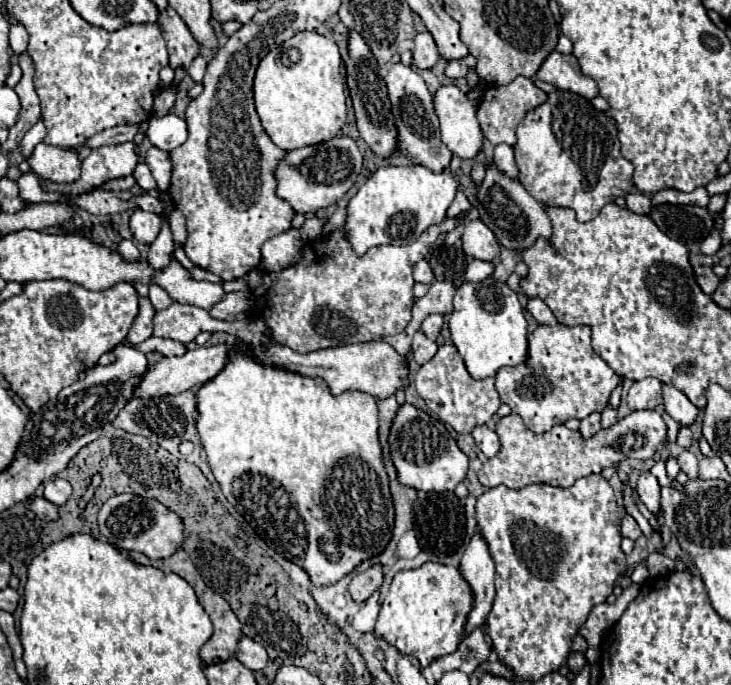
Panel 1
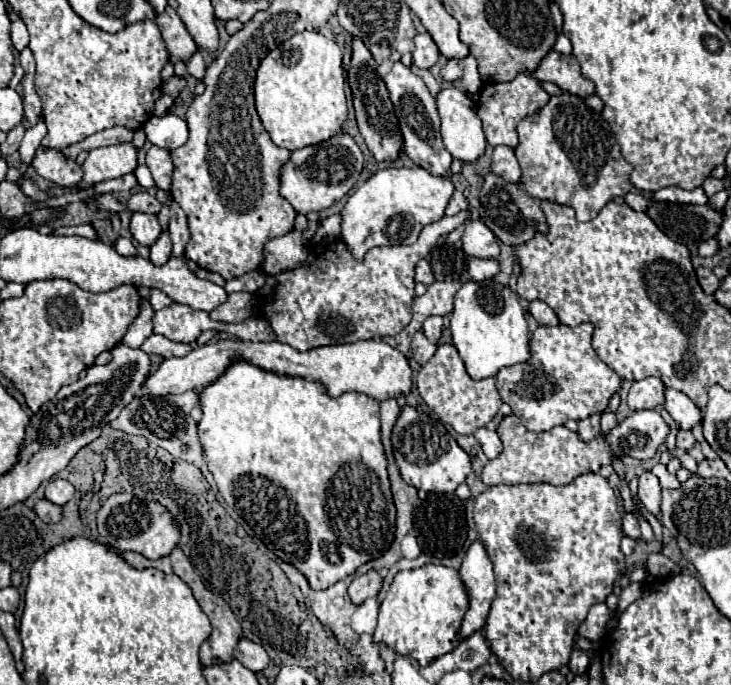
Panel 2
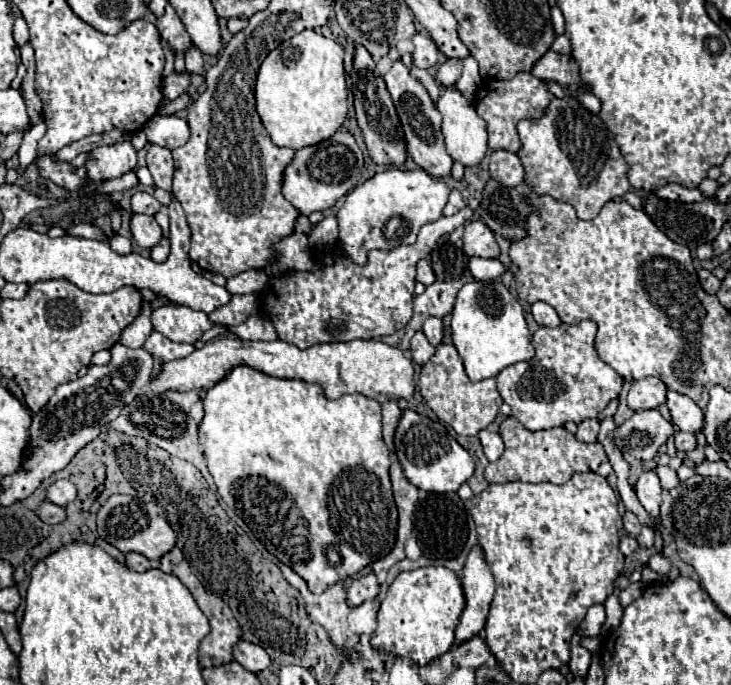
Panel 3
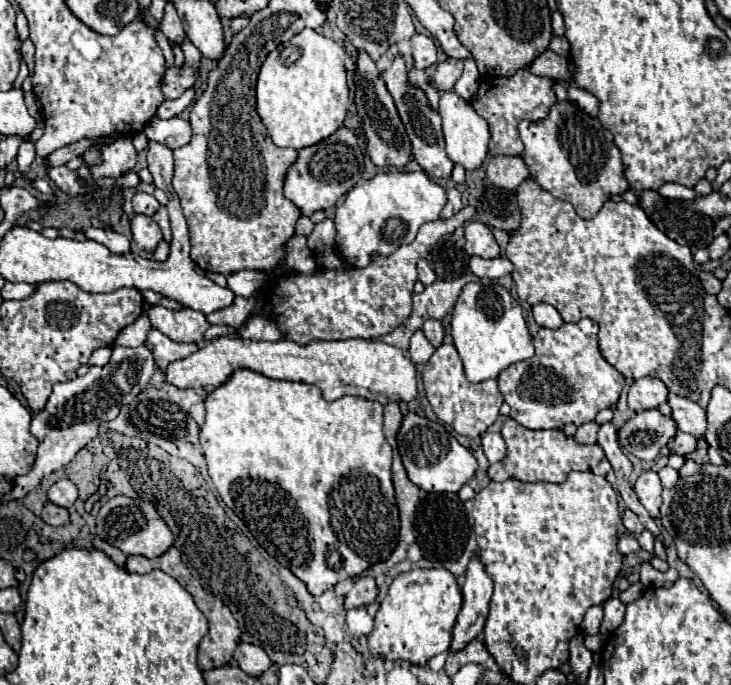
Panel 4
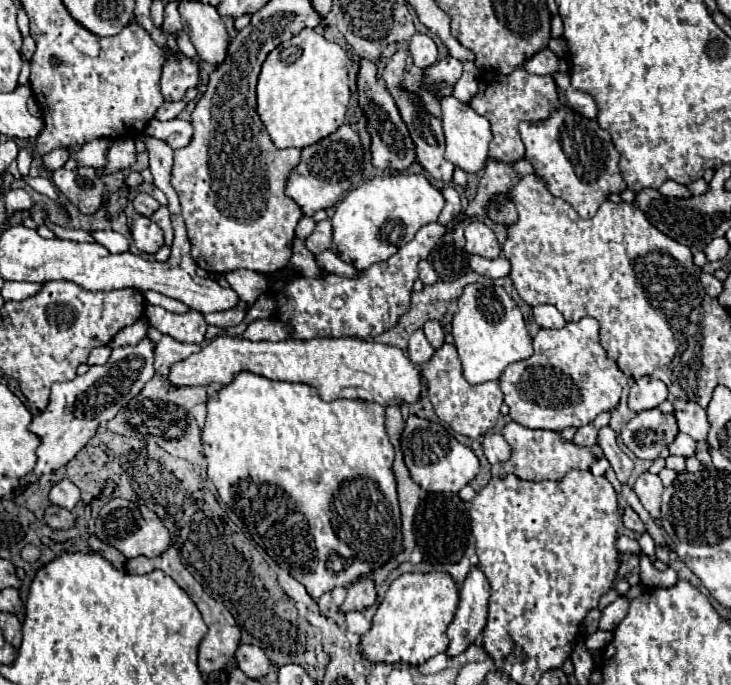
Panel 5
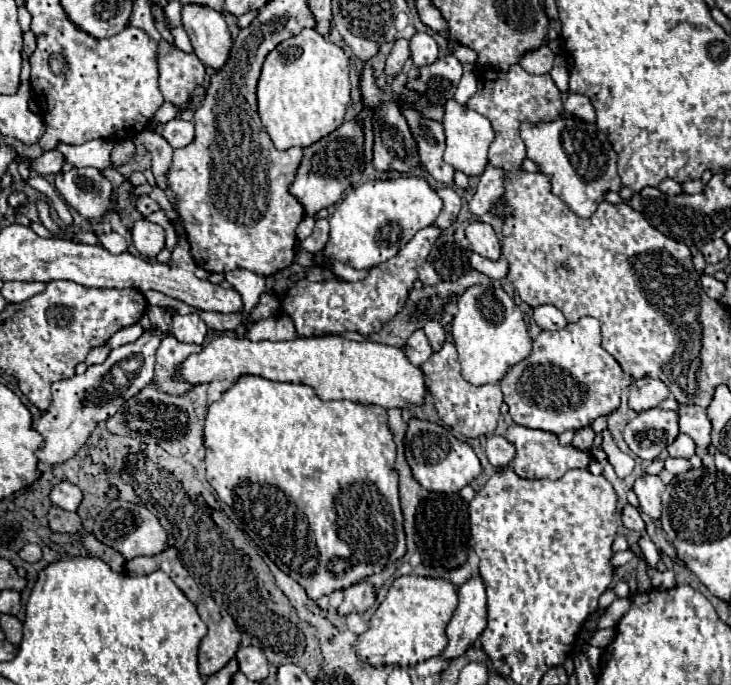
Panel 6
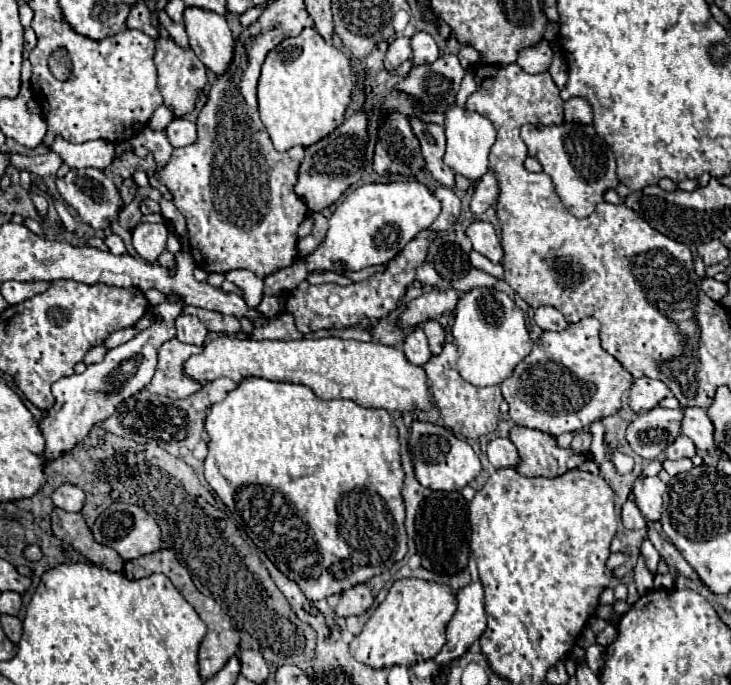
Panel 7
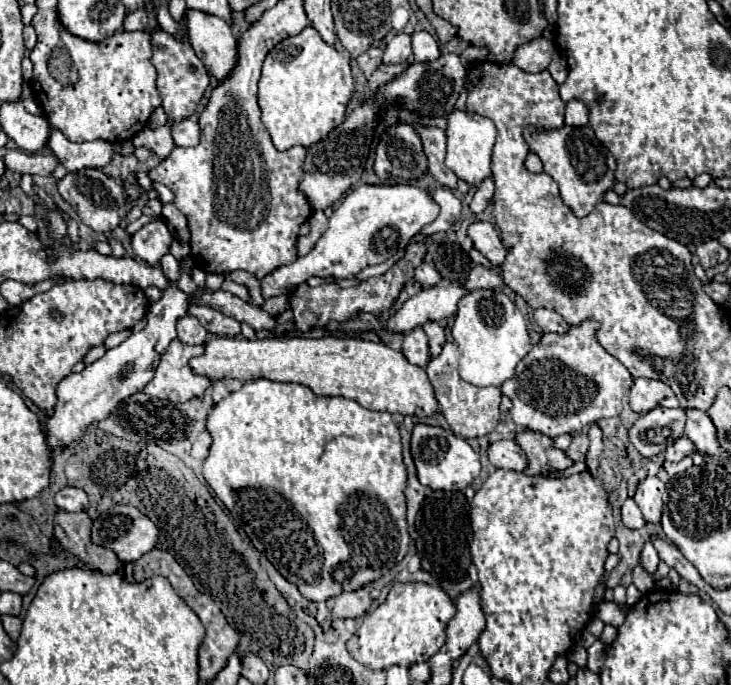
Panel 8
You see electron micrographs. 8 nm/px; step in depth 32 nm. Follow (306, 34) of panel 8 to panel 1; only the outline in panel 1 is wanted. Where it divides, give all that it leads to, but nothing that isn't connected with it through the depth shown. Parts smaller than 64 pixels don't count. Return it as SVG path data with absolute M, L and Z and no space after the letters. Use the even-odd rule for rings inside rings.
M298 32L262 58L254 78L254 100L262 126L278 148L290 152L340 134L348 114L340 64L338 46L318 32Z

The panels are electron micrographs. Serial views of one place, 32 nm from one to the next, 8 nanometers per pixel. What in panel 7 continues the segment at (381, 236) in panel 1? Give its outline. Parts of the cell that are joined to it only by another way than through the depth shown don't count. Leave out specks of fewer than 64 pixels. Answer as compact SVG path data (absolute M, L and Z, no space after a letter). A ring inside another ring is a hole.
M402 180L402 182L390 182L390 184L362 184L360 188L350 192L344 198L344 202L334 210L334 214L330 216L330 228L328 228L324 240L320 242L320 246L312 254L308 254L306 258L298 258L292 266L276 270L274 274L264 278L264 296L288 294L290 290L294 290L294 286L298 286L302 280L306 280L308 274L312 274L312 272L320 272L320 274L334 272L334 274L342 276L344 270L356 272L366 266L390 262L418 232L428 228L436 220L438 214L440 214L440 202L424 184L420 184L416 180Z

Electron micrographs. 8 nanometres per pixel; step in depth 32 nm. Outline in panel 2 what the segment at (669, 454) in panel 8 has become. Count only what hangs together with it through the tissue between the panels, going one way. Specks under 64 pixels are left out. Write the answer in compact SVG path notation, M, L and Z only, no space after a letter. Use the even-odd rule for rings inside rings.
M680 430L680 432L678 432L678 436L676 436L676 448L680 448L680 450L690 450L694 444L696 444L696 440L694 440L692 432L686 432L686 430Z

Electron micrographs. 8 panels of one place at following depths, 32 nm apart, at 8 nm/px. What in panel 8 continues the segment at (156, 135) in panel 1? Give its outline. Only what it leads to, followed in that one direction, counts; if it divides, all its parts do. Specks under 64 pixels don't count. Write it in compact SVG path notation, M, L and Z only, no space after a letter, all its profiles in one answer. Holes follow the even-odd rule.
M182 120L172 128L176 146L196 146L200 142L200 126L194 120Z

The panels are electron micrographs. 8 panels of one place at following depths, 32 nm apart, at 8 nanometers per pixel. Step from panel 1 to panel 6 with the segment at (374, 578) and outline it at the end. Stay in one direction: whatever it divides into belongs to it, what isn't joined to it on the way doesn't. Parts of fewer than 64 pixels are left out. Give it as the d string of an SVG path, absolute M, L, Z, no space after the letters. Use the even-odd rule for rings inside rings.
M358 582L350 588L344 590L344 600L338 606L338 614L340 616L348 616L348 614L364 614L376 600L374 588L370 582Z

